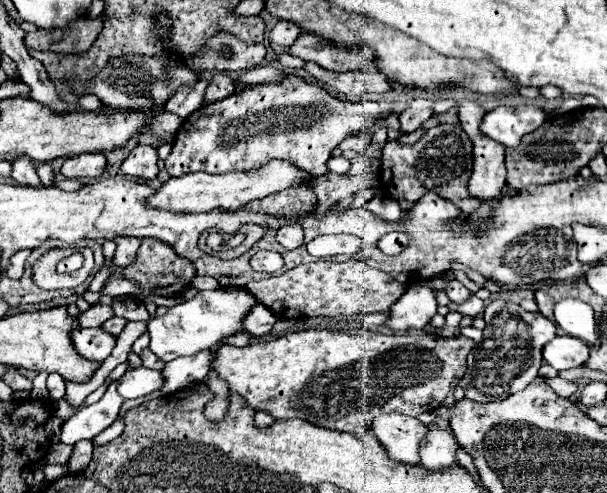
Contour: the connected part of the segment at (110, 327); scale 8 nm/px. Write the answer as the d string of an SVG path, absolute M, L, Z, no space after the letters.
M113 316L102 325L102 328L106 330L106 332L110 332L112 335L117 337L124 329L126 323L126 319L122 317Z

